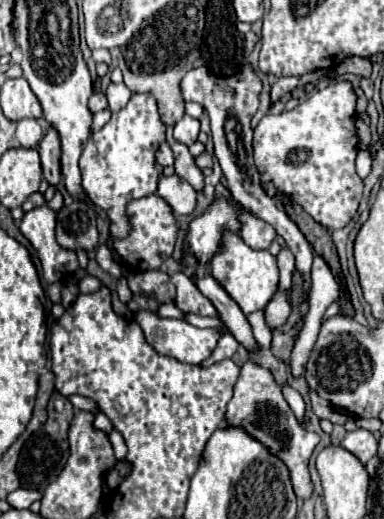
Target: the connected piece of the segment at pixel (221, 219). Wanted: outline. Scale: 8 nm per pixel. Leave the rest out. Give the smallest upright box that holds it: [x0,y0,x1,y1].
[186,198,240,262]

